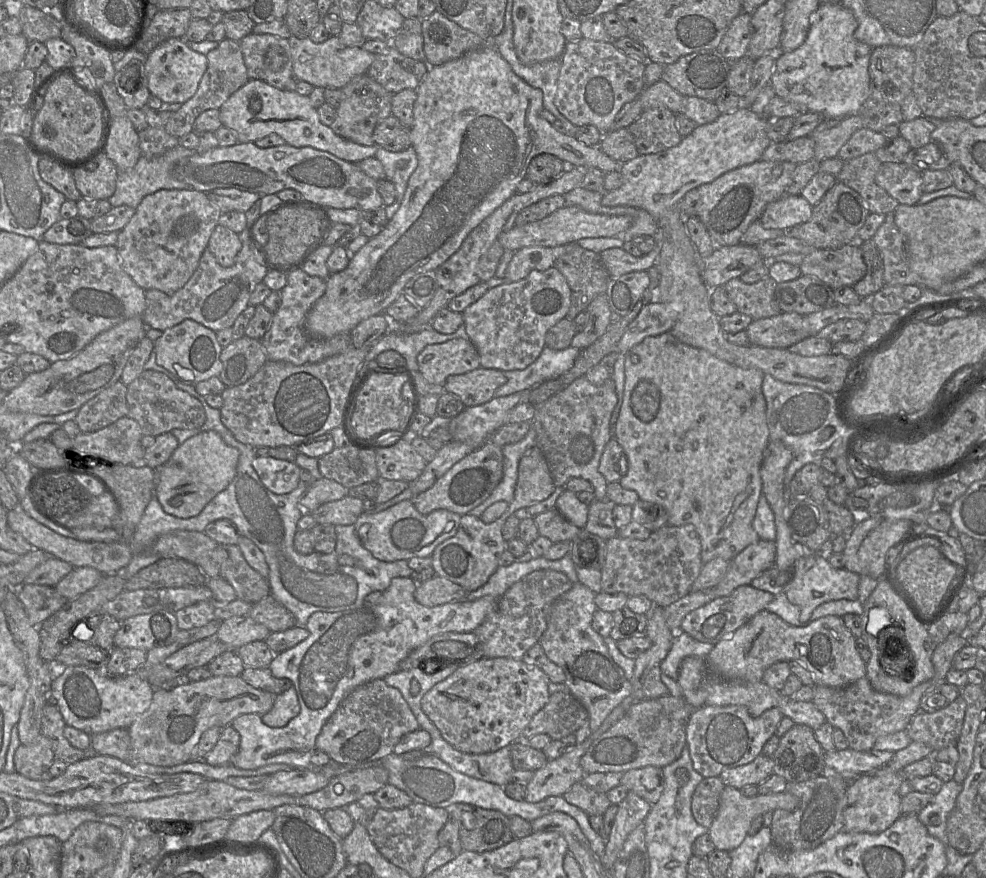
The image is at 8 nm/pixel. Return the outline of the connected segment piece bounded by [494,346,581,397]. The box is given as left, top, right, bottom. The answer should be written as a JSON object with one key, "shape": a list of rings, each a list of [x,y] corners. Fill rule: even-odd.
{"shape":[[[544,346],[539,357],[525,369],[504,371],[507,381],[496,389],[494,397],[505,397],[559,377],[573,367],[580,351],[572,346],[562,350]]]}

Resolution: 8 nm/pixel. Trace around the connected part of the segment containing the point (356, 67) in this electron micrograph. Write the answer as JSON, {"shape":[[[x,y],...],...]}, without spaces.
{"shape":[[[331,36],[323,43],[314,43],[309,38],[293,40],[293,57],[292,66],[293,74],[296,80],[308,82],[314,87],[320,88],[337,88],[342,89],[355,77],[365,74],[371,64],[374,62],[376,55],[366,51],[361,47],[350,47],[344,45],[338,36]]]}

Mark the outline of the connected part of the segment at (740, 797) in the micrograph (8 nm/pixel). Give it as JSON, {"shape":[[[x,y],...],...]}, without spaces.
{"shape":[[[725,786],[720,796],[719,808],[713,820],[708,834],[717,850],[730,852],[736,849],[748,835],[752,821],[766,812],[774,812],[777,809],[794,811],[800,805],[800,800],[793,794],[784,791],[770,795],[757,795],[755,797],[744,796],[739,789]]]}

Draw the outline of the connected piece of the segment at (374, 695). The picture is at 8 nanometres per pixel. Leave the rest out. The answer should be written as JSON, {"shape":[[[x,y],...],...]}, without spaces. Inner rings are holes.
{"shape":[[[375,679],[360,685],[340,703],[323,725],[316,739],[316,748],[340,764],[364,764],[391,755],[401,737],[419,729],[419,723],[401,692]]]}

